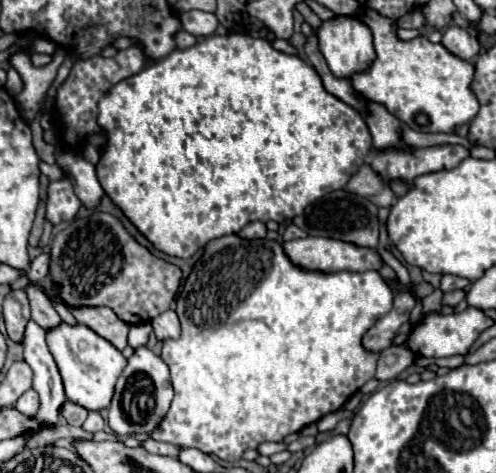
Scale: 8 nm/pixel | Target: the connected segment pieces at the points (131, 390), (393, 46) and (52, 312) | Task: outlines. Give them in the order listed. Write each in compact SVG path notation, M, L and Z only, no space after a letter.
M140 346L128 358L124 372L116 382L116 390L112 402L108 406L108 424L110 428L122 438L128 434L150 434L160 420L166 416L170 402L172 402L172 386L170 386L170 372L166 362L156 356L148 346Z
M372 8L362 10L360 20L368 22L368 28L374 34L374 50L376 50L376 58L370 64L370 68L364 72L354 72L350 76L352 88L360 96L364 96L370 102L382 104L392 116L398 116L400 122L418 132L452 132L454 126L466 124L478 114L478 100L470 90L470 82L474 76L474 66L470 62L456 58L442 44L432 44L424 38L416 38L410 42L400 40L396 34L396 22L380 16Z
M28 282L26 294L28 294L30 308L32 308L32 320L36 324L40 324L44 330L50 330L56 324L60 324L60 316L54 308L52 300L42 292L40 282Z

